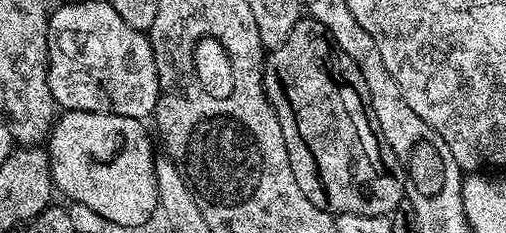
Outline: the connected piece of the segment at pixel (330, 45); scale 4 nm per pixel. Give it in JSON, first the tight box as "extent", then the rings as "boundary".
{"extent":[262,17,406,217],"boundary":[[[309,17],[298,20],[287,39],[267,54],[262,64],[262,84],[280,121],[284,145],[288,145],[292,177],[296,177],[296,185],[312,205],[335,217],[344,213],[394,214],[406,198],[406,173],[396,153],[392,153],[392,145],[380,133],[380,121],[376,121],[376,109],[372,109],[372,97],[368,97],[368,85],[364,85],[356,61],[336,45],[320,21]]]}

